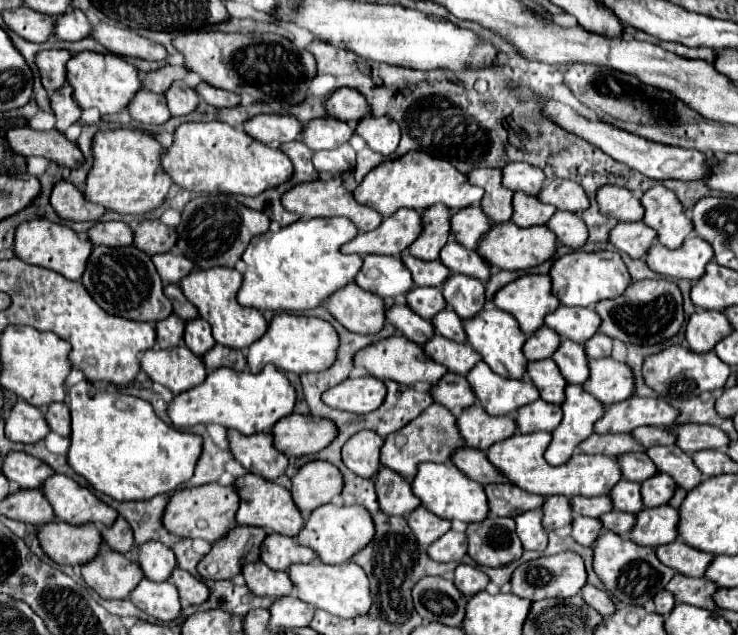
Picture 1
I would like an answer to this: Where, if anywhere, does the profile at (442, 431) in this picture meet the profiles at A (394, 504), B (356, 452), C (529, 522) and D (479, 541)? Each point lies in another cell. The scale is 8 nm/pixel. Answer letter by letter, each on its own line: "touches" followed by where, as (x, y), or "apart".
A: touches (396, 472)
B: touches (380, 452)
C: apart
D: apart

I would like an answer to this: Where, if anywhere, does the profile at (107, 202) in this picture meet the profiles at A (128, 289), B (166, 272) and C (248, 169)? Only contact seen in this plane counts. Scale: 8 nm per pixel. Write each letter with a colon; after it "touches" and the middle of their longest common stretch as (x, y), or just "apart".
A: apart
B: apart
C: touches (164, 168)

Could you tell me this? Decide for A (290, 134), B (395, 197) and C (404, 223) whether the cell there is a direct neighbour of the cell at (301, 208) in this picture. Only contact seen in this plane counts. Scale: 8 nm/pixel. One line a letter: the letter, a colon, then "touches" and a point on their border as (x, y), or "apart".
A: apart
B: touches (367, 205)
C: touches (372, 229)

